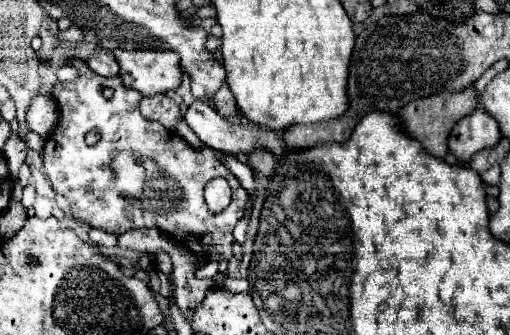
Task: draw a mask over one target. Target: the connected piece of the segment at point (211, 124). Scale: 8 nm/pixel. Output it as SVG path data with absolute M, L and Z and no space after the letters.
M194 101L184 119L188 121L188 125L194 129L194 133L200 137L202 143L206 143L208 147L222 151L222 153L230 153L230 155L250 155L254 149L266 149L270 153L274 153L276 157L282 157L282 153L288 153L290 147L282 141L282 133L274 133L266 127L256 127L256 125L242 125L242 123L230 123L224 117L220 117L206 101Z

